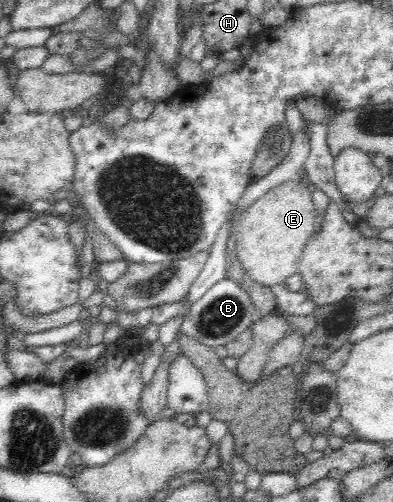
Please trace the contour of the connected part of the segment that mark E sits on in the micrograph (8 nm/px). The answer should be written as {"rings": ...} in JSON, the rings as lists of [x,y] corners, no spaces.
{"rings":[[[304,179],[272,188],[242,214],[234,228],[236,257],[255,286],[270,288],[284,284],[286,278],[299,272],[298,264],[304,247],[314,234],[316,218],[312,189]]]}

